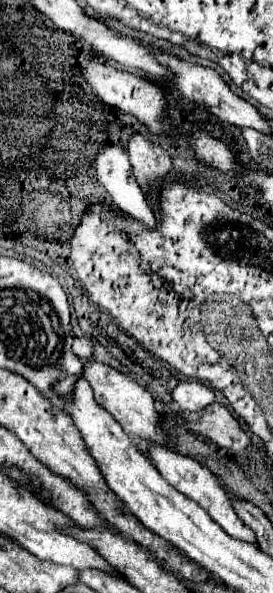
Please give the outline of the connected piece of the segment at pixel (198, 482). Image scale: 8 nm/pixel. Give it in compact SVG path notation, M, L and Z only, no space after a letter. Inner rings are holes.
M152 445L150 447L150 461L154 463L154 467L160 471L160 475L174 487L178 489L180 493L184 493L188 499L192 499L194 503L198 503L210 517L212 521L216 521L230 537L238 539L238 541L246 541L246 543L252 543L256 545L256 537L254 537L254 531L250 527L246 527L242 523L242 519L234 513L234 507L230 503L230 497L228 493L222 489L222 485L218 483L218 479L214 477L214 473L210 473L206 467L202 467L198 461L190 459L190 457L184 457L180 453L174 453L162 445Z

